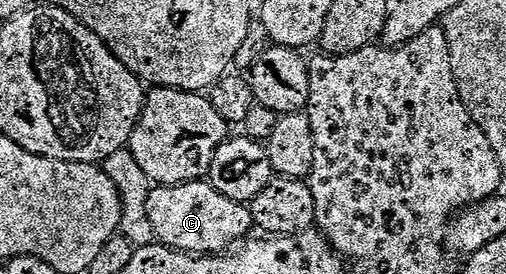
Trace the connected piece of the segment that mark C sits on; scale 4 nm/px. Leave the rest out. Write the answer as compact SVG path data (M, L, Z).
M202 179L184 185L151 188L147 217L159 244L193 256L223 254L247 238L254 227L254 215L249 206L218 195L211 182Z

